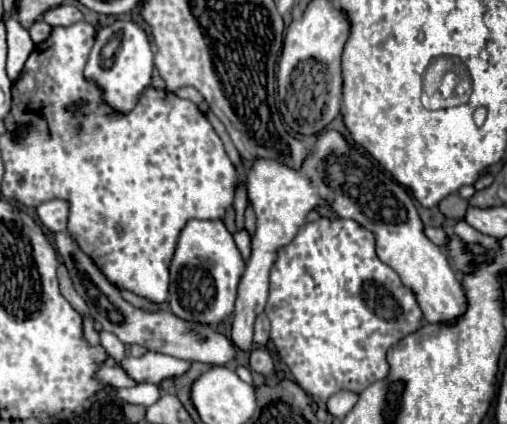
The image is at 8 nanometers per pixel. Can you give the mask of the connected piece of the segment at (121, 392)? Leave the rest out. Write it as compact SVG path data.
M137 385L137 387L131 387L131 389L117 389L113 395L131 403L131 405L149 407L151 403L155 403L159 399L161 393L159 393L157 385Z

